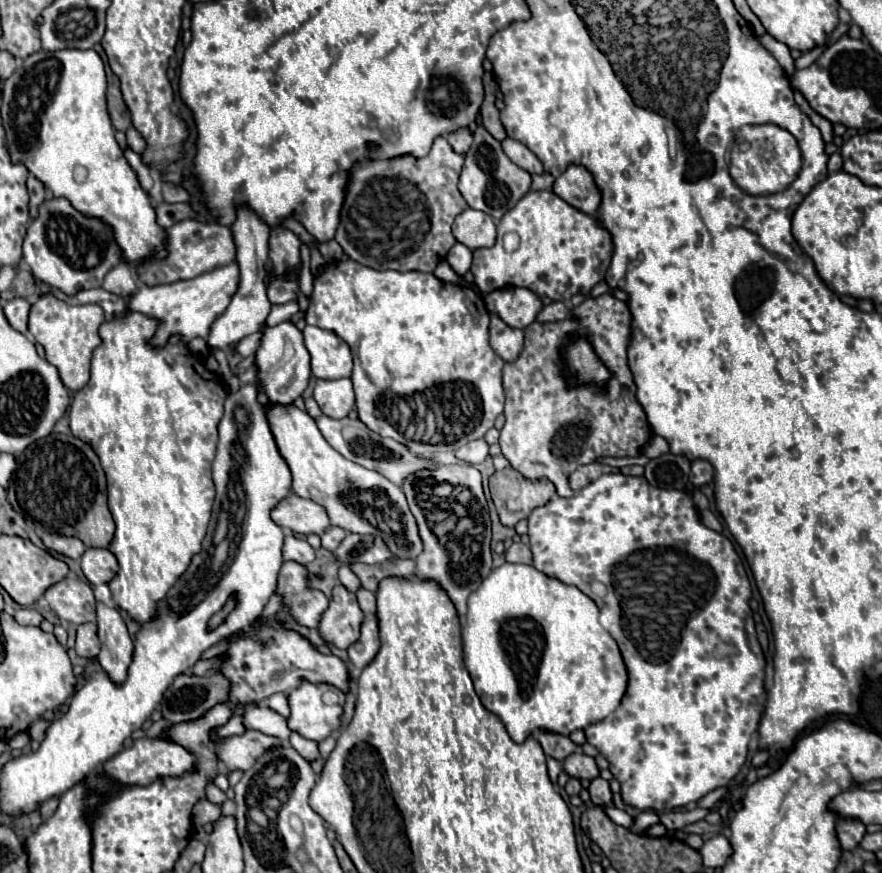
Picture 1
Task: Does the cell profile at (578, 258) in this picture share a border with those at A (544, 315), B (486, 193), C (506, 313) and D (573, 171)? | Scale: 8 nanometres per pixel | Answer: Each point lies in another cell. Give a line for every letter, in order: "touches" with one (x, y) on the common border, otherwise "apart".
A: touches (562, 302)
B: touches (513, 206)
C: touches (515, 286)
D: touches (570, 205)

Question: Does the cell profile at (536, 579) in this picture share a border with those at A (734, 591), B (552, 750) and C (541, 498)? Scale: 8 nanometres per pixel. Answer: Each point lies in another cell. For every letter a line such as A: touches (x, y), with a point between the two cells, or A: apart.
A: touches (602, 626)
B: touches (551, 731)
C: apart

